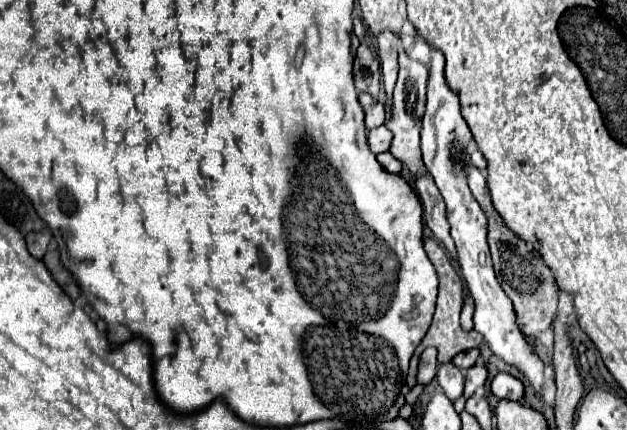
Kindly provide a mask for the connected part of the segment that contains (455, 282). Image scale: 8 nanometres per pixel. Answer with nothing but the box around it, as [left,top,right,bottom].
[407,237,484,387]

